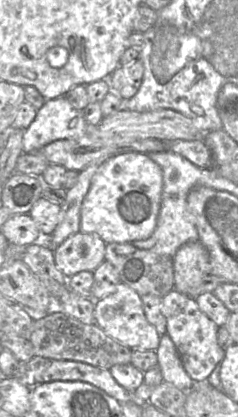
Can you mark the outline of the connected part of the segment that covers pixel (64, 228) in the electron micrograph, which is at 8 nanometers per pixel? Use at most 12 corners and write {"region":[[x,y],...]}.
{"region":[[107,158],[78,173],[66,190],[51,247],[80,231],[80,210],[91,179]]}

